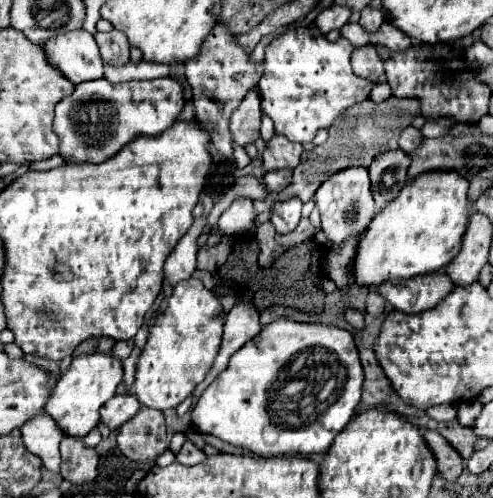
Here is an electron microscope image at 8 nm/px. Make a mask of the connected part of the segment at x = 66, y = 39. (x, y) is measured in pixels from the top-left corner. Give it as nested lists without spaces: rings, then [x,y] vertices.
[[[71,30],[45,40],[43,52],[49,66],[59,70],[73,84],[103,78],[99,46],[85,30]]]

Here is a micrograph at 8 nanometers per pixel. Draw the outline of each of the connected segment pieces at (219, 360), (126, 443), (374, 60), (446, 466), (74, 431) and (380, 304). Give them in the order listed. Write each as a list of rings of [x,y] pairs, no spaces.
[[[237,304],[225,318],[223,328],[223,342],[219,348],[219,354],[213,362],[213,368],[209,372],[209,378],[213,380],[229,362],[231,354],[237,352],[245,342],[253,340],[261,330],[259,326],[259,312],[253,304]]]
[[[141,408],[135,418],[119,426],[117,448],[129,460],[155,462],[155,458],[167,448],[163,412]]]
[[[363,46],[361,50],[353,50],[351,56],[351,64],[353,64],[353,72],[361,78],[371,80],[373,84],[381,84],[385,82],[385,72],[383,72],[383,62],[377,56],[373,46]]]
[[[427,430],[423,434],[423,440],[435,456],[437,474],[441,474],[447,482],[455,482],[461,476],[461,470],[463,470],[461,456],[447,444],[447,440],[439,432]]]
[[[87,354],[73,358],[67,372],[61,374],[51,390],[45,412],[57,422],[57,426],[73,438],[87,436],[99,424],[99,408],[115,396],[117,386],[123,382],[123,364],[109,354]]]
[[[369,292],[369,296],[367,296],[367,314],[379,316],[379,314],[383,314],[383,310],[385,310],[385,298],[379,296],[377,292]]]

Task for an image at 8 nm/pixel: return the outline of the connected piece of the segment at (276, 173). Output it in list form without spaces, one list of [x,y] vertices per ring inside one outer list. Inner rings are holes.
[[[271,170],[263,176],[263,184],[267,192],[281,192],[291,182],[291,170]]]

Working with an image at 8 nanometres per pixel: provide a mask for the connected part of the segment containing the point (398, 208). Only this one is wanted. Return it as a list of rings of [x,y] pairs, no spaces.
[[[429,172],[417,176],[413,182],[407,182],[403,190],[397,194],[385,210],[381,210],[357,244],[357,254],[353,260],[353,280],[357,286],[379,286],[387,280],[395,278],[413,278],[419,274],[429,274],[445,268],[461,250],[461,238],[465,234],[467,218],[469,218],[469,200],[467,200],[469,182],[465,182],[459,174],[451,172]]]

